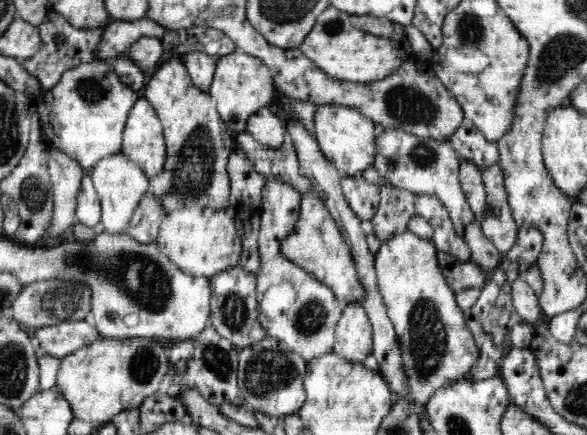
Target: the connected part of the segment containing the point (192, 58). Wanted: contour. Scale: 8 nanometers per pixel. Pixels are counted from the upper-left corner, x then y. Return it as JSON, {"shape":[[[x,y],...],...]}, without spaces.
{"shape":[[[202,50],[186,52],[181,56],[192,83],[203,92],[210,89],[219,56],[219,54],[208,55]]]}

